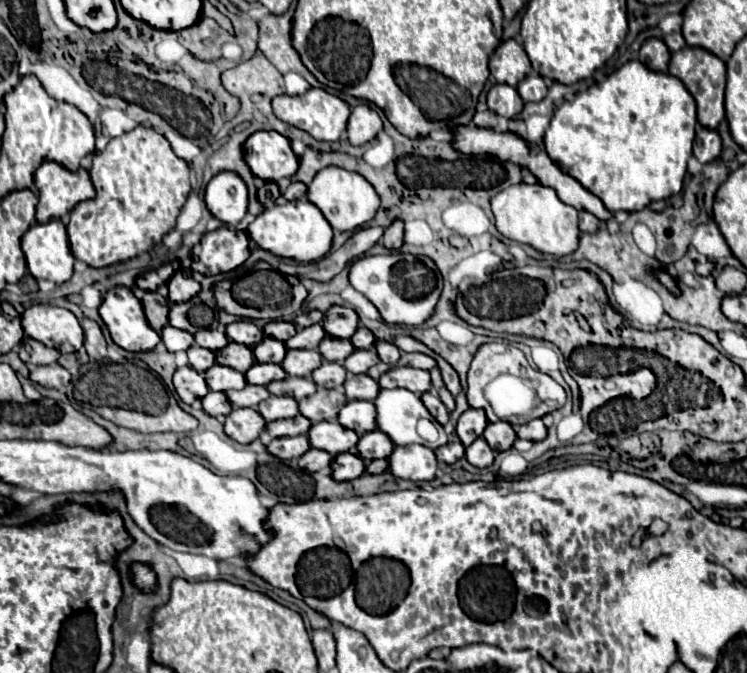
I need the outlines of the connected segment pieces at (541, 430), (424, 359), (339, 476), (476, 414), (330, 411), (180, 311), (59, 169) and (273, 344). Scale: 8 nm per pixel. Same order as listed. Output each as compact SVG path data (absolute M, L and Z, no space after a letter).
M530 420L528 424L520 426L518 428L518 438L524 438L524 440L544 440L546 438L546 426L542 424L542 420Z
M402 354L400 360L396 362L396 366L412 366L412 368L430 370L436 366L436 362L426 354Z
M344 452L332 460L332 478L342 482L342 480L354 480L364 472L364 462L360 456Z
M468 408L468 410L458 418L456 434L458 434L458 438L460 438L460 442L462 442L464 446L470 446L478 436L482 436L486 424L488 424L488 420L486 420L484 410Z
M318 388L312 396L298 402L300 414L312 422L336 422L338 410L346 404L346 396L340 390Z
M182 302L182 304L170 304L170 312L168 312L168 324L178 328L178 330L186 330L190 334L194 334L198 328L192 326L186 318L186 312L188 312L190 304L188 302Z
M46 160L34 174L34 190L38 194L36 220L50 222L64 218L80 200L96 196L88 170L70 172L62 164Z
M266 336L260 344L256 344L256 348L252 348L252 354L258 362L274 362L280 364L286 356L286 348L280 340L274 340L270 336Z

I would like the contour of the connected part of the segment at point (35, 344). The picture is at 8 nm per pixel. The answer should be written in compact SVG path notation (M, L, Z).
M24 336L22 344L24 344L24 348L28 350L32 364L52 364L52 362L56 362L58 356L60 356L54 348L48 348L48 346L44 346L44 344L40 344L38 340L32 340L32 338L28 338L28 336Z

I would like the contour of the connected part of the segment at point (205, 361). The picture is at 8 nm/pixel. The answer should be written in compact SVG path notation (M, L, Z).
M190 346L186 350L188 354L188 364L196 370L196 372L206 372L216 360L214 360L214 352L212 350L206 350L206 348L200 348L200 346Z

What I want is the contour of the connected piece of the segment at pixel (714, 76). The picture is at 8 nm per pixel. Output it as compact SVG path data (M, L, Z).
M682 48L680 52L672 54L670 60L670 70L672 76L680 78L682 84L688 88L688 92L692 94L692 98L696 100L698 106L698 122L704 128L712 128L716 130L716 126L720 124L720 120L724 118L724 86L726 86L726 66L722 64L722 60L714 54L710 54L704 48Z

